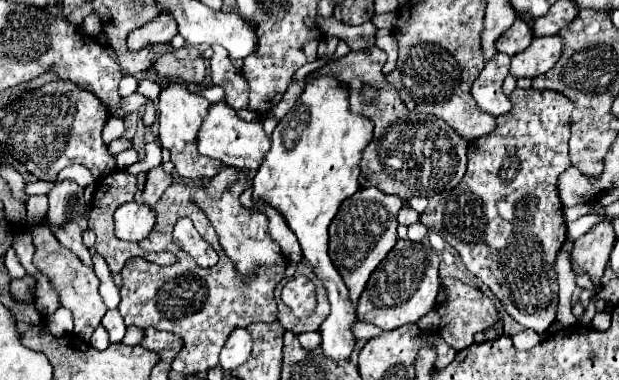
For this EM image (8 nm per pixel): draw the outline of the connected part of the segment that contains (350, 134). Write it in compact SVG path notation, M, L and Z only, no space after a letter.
M319 77L305 85L299 101L283 117L271 135L271 149L253 179L255 207L271 205L281 213L299 239L303 257L313 265L317 277L329 291L331 313L321 325L321 349L327 359L339 363L351 357L355 337L351 325L357 321L355 305L347 299L347 287L327 255L327 227L339 205L359 191L359 159L371 141L373 123L349 111L347 93L333 77Z

